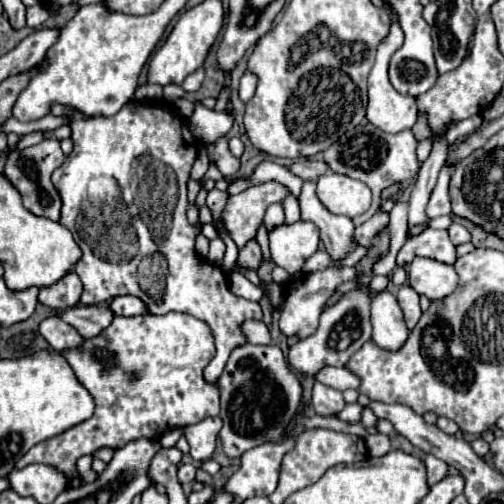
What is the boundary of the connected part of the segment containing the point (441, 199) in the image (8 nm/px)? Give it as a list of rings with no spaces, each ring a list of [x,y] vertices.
[[[444,166],[440,170],[440,176],[438,176],[438,182],[432,190],[432,196],[430,196],[430,202],[426,206],[426,214],[430,218],[436,218],[436,216],[444,216],[444,214],[450,214],[450,198],[448,198],[448,182],[450,182],[450,176],[452,176],[452,166]]]

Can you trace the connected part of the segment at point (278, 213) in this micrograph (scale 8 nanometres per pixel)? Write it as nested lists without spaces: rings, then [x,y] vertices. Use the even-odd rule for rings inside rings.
[[[272,204],[272,206],[266,210],[266,216],[264,216],[266,232],[276,230],[282,222],[284,222],[284,210],[282,210],[282,206],[280,206],[280,204]]]

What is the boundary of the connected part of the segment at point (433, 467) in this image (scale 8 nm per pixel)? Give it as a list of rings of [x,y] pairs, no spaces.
[[[432,454],[424,456],[424,466],[426,466],[426,472],[428,472],[428,486],[434,486],[436,482],[440,482],[448,474],[448,464],[438,460]]]

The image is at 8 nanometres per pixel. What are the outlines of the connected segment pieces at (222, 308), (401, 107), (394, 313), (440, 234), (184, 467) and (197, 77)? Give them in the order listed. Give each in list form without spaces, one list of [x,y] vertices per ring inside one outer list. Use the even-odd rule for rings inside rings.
[[[130,102],[118,114],[108,118],[86,118],[84,114],[78,114],[78,110],[66,110],[66,106],[54,106],[50,112],[56,116],[70,116],[72,128],[74,150],[53,172],[51,180],[62,198],[58,222],[74,234],[74,240],[84,254],[82,262],[76,266],[76,274],[84,284],[80,302],[90,306],[130,294],[146,304],[148,314],[162,316],[174,310],[206,322],[212,328],[216,356],[204,368],[204,378],[210,384],[216,384],[230,352],[246,342],[242,330],[238,330],[238,322],[246,318],[262,318],[262,308],[258,302],[232,294],[226,274],[218,266],[198,258],[194,250],[194,236],[200,230],[186,220],[186,182],[198,154],[198,140],[192,138],[186,120],[174,114],[172,106],[166,102],[154,106],[138,106]],[[122,186],[126,186],[126,202],[122,202]],[[160,206],[162,232],[150,234],[150,230],[158,228],[154,228],[152,220],[148,220],[146,226],[144,214],[148,212],[146,218],[152,218],[154,214],[154,220],[158,220]],[[130,212],[136,216],[136,224],[130,222]],[[150,242],[156,248],[152,254],[144,254],[148,252]]]
[[[392,24],[390,28],[390,34],[386,36],[386,42],[382,42],[382,46],[378,48],[378,54],[376,54],[376,64],[370,72],[367,84],[368,84],[368,104],[366,108],[366,118],[370,120],[370,124],[374,124],[376,128],[384,130],[384,132],[398,132],[398,130],[406,130],[406,128],[412,128],[416,124],[416,118],[418,118],[418,108],[416,108],[416,100],[412,96],[402,96],[400,92],[394,90],[394,86],[390,84],[388,80],[388,64],[390,64],[390,58],[392,54],[402,46],[404,42],[404,32],[398,24]]]
[[[388,290],[378,292],[372,300],[372,328],[372,340],[386,350],[398,350],[410,334],[398,300]]]
[[[424,228],[420,234],[410,236],[406,244],[400,248],[396,256],[398,266],[406,266],[414,260],[414,256],[424,256],[424,258],[434,258],[446,264],[456,262],[456,248],[448,238],[446,230],[434,230],[434,228]]]
[[[180,464],[178,466],[178,478],[180,478],[182,484],[194,482],[194,476],[196,476],[196,466],[194,464]]]
[[[200,68],[200,70],[196,70],[190,78],[186,78],[186,82],[182,84],[182,88],[186,90],[186,92],[196,92],[198,88],[200,88],[200,80],[204,78],[204,70]]]

